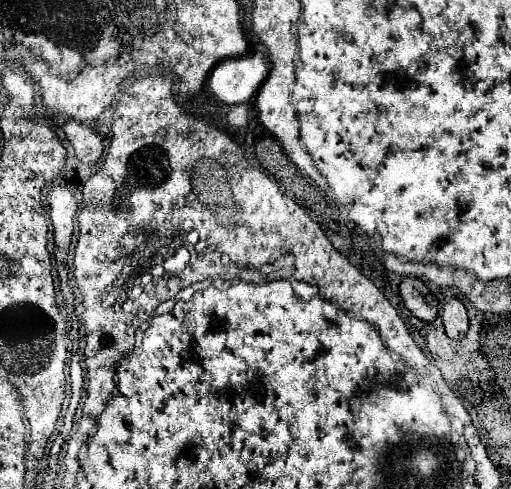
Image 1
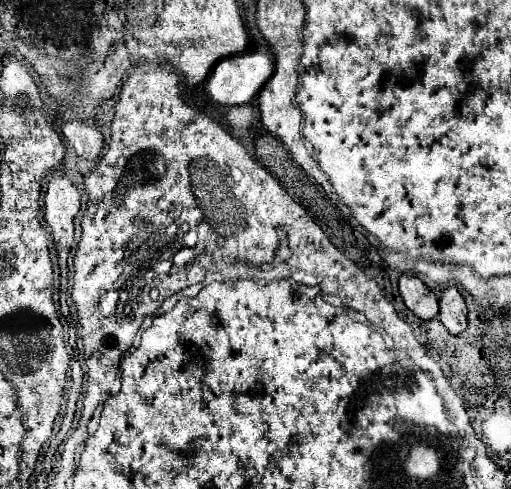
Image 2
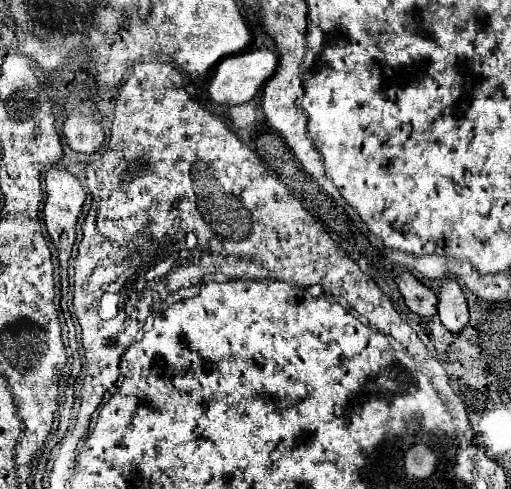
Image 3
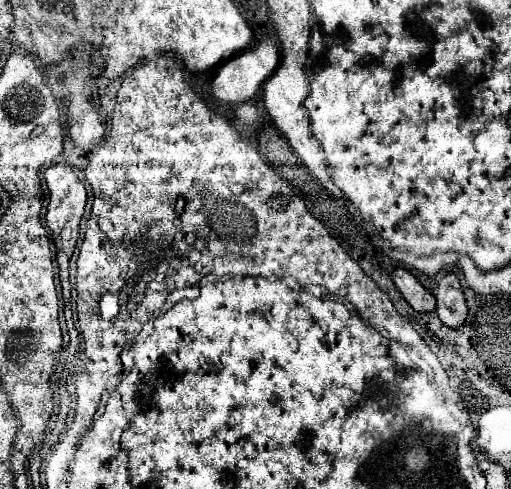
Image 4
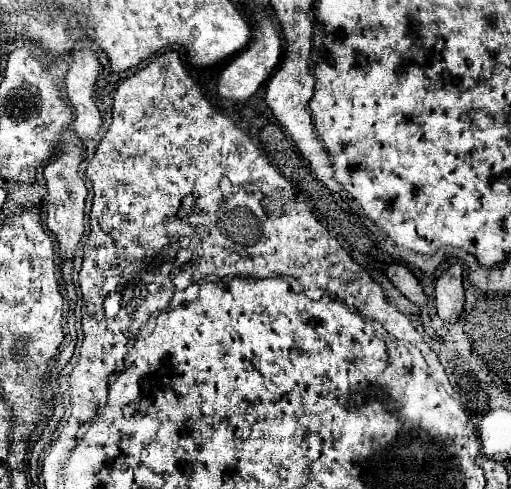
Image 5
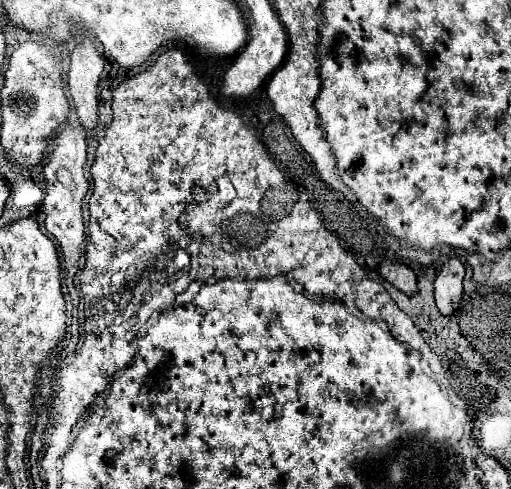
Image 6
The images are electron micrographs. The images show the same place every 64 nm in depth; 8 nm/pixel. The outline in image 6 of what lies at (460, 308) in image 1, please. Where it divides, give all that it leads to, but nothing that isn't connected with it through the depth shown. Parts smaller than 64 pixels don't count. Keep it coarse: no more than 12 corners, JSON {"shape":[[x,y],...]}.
{"shape":[[450,258],[434,282],[440,314],[462,302],[464,264]]}

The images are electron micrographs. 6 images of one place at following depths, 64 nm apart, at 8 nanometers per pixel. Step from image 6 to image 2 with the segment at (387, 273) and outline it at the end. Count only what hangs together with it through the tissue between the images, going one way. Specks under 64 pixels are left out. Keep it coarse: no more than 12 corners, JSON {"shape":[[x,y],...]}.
{"shape":[[414,274],[400,276],[404,304],[420,318],[438,314],[436,294]]}

